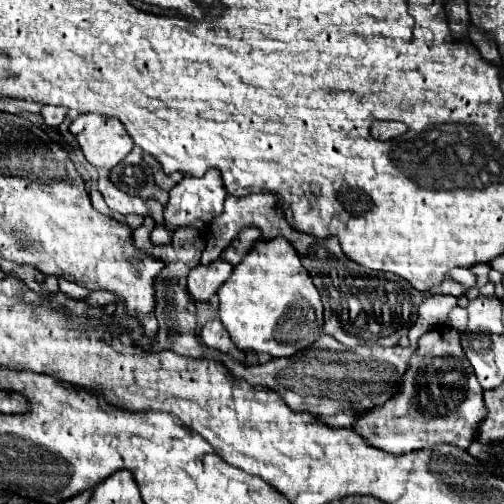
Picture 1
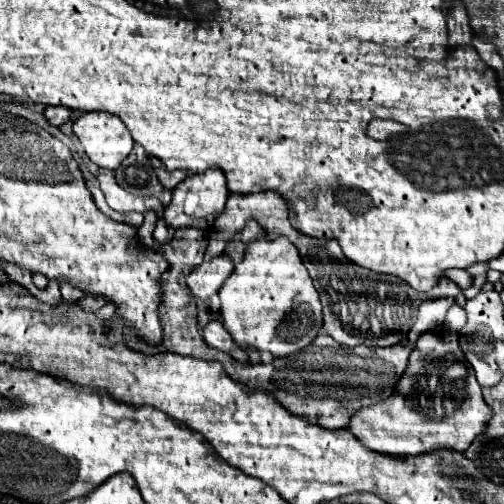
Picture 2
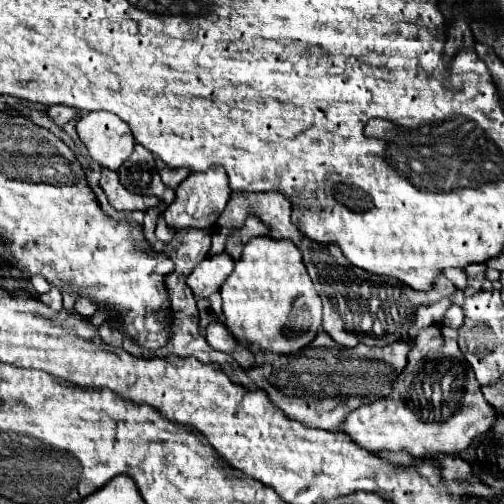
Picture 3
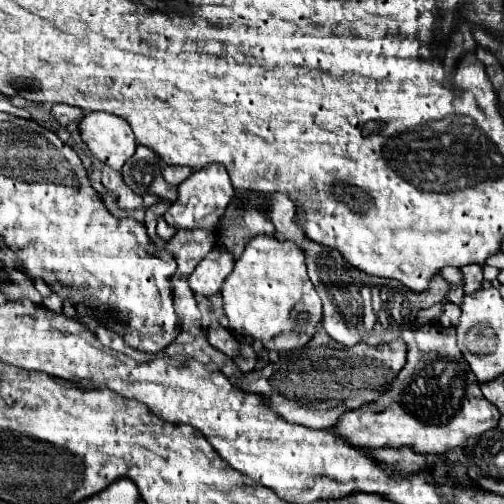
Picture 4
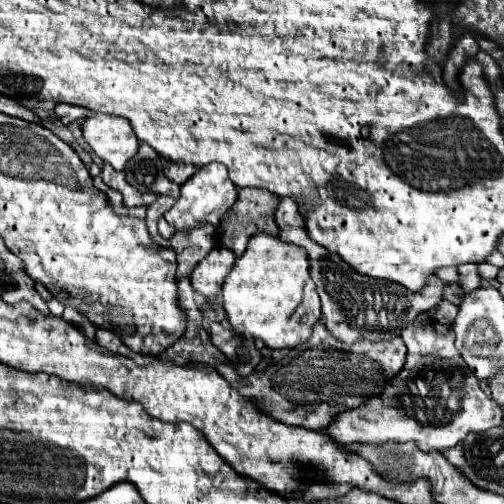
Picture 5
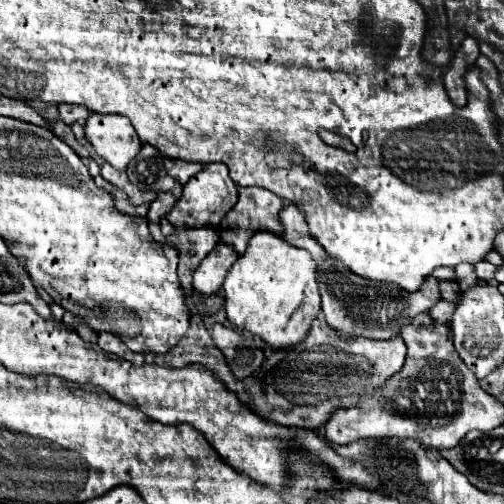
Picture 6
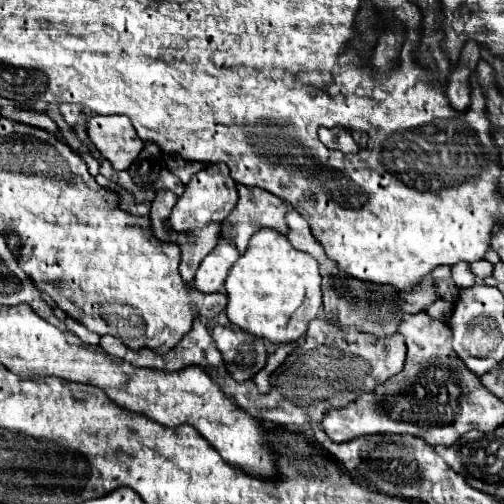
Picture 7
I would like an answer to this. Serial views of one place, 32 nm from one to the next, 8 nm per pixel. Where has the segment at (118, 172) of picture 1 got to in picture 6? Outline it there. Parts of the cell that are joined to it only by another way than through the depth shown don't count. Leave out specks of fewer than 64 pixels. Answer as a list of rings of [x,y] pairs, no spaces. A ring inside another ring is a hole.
[[[150,144],[142,146],[136,160],[132,160],[128,164],[126,174],[128,174],[130,182],[134,186],[138,186],[140,190],[172,192],[176,198],[182,196],[182,184],[166,172],[164,158]]]

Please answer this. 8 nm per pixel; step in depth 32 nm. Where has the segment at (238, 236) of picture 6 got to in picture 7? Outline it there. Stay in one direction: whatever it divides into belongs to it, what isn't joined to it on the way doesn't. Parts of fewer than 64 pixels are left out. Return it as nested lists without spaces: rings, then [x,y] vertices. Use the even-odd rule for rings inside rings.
[[[238,184],[238,194],[240,194],[240,200],[238,200],[236,208],[222,222],[222,236],[224,238],[230,238],[238,246],[238,252],[240,254],[244,254],[250,236],[262,228],[262,222],[270,222],[272,230],[280,230],[282,234],[288,232],[288,224],[284,224],[284,212],[288,212],[288,204],[284,200],[278,200],[276,202],[276,196],[274,194],[264,192],[260,188],[244,186],[244,184]]]

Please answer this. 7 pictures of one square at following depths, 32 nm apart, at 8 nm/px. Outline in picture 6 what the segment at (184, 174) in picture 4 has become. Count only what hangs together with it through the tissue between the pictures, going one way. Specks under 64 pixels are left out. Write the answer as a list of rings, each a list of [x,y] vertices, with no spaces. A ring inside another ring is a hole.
[[[184,162],[184,166],[178,166],[178,170],[174,170],[174,178],[180,182],[180,184],[186,184],[202,166],[198,164],[192,164],[192,162]]]

